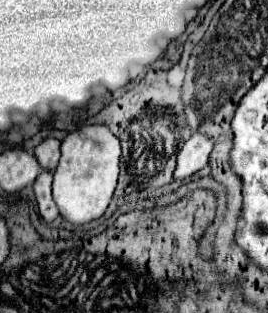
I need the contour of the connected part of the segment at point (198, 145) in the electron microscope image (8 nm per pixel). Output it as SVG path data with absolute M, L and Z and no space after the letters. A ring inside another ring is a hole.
M195 133L189 141L185 141L181 151L177 153L173 181L185 181L191 175L195 175L199 169L203 169L209 161L211 149L213 149L213 141L199 133Z

